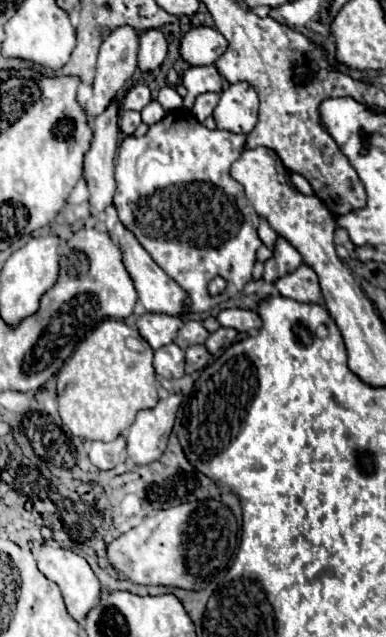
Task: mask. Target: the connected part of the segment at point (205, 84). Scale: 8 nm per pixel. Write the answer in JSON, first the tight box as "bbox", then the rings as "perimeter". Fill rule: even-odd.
{"bbox":[183,64,223,110],"perimeter":[[[213,64],[211,66],[191,66],[183,74],[183,86],[187,88],[187,96],[183,98],[183,108],[191,110],[195,98],[199,94],[221,92],[223,90],[223,78]]]}

